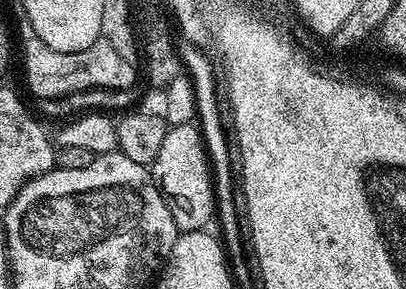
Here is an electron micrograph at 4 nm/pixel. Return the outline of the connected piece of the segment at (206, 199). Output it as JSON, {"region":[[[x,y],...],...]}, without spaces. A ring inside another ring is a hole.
{"region":[[[187,122],[168,129],[166,140],[162,140],[162,149],[151,164],[150,173],[174,216],[177,231],[202,230],[209,225],[207,222],[211,218],[213,221],[217,209],[216,191],[199,125]]]}

